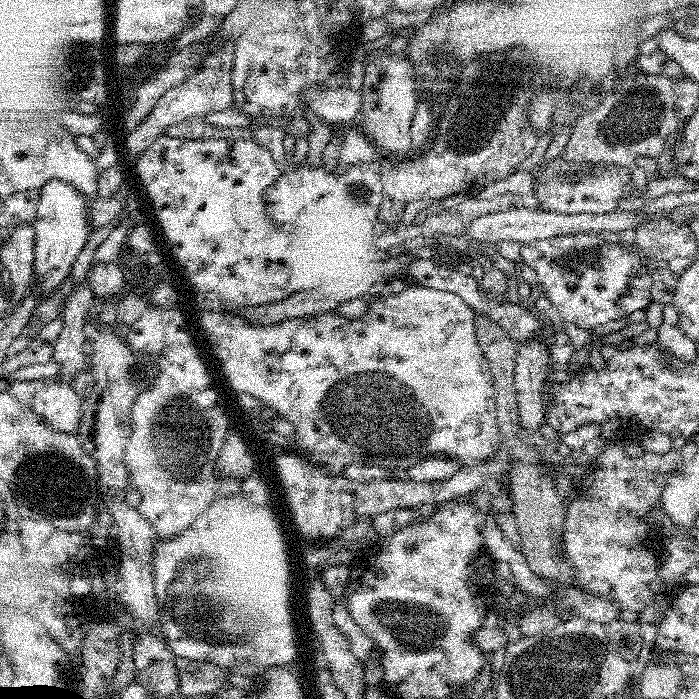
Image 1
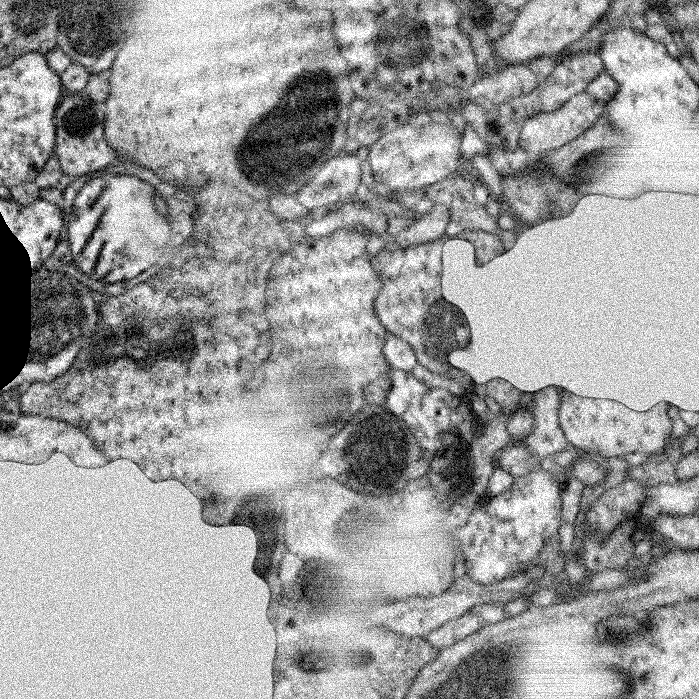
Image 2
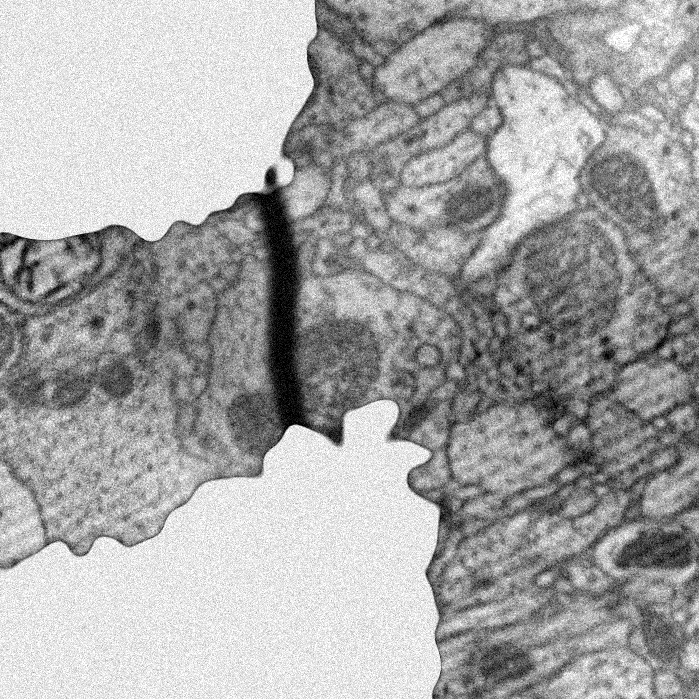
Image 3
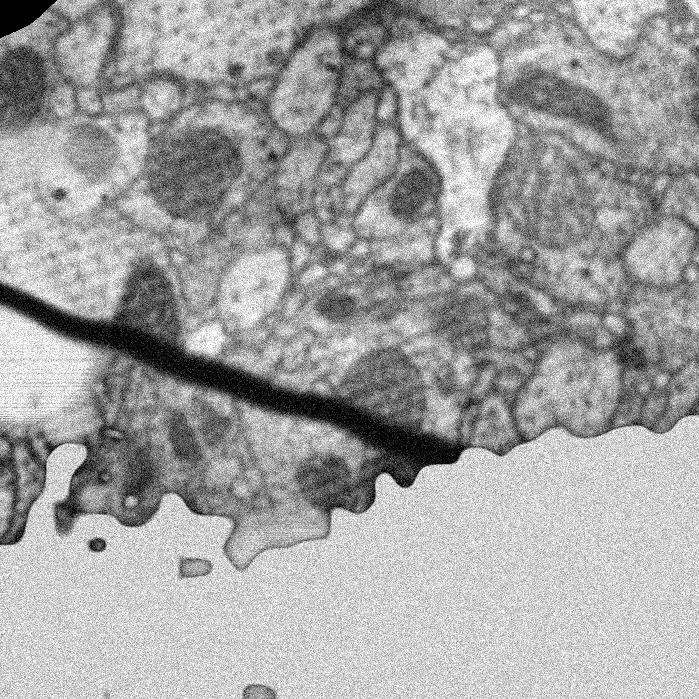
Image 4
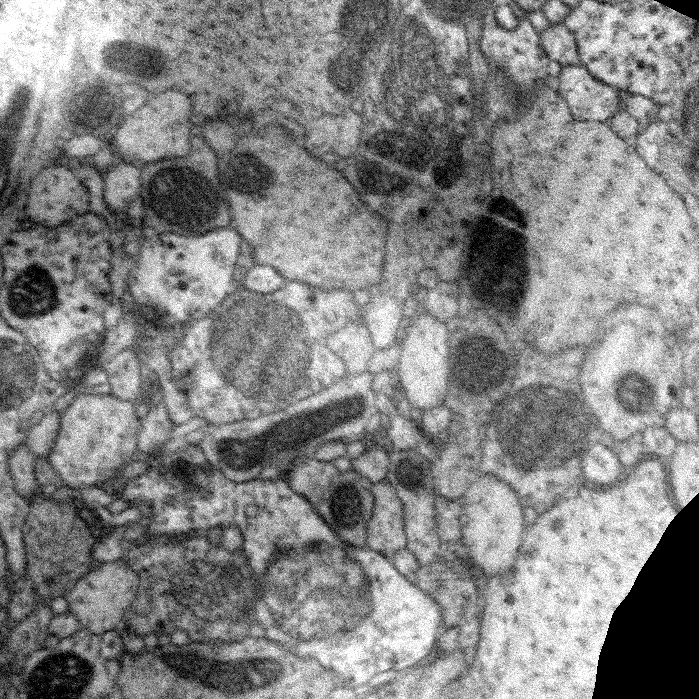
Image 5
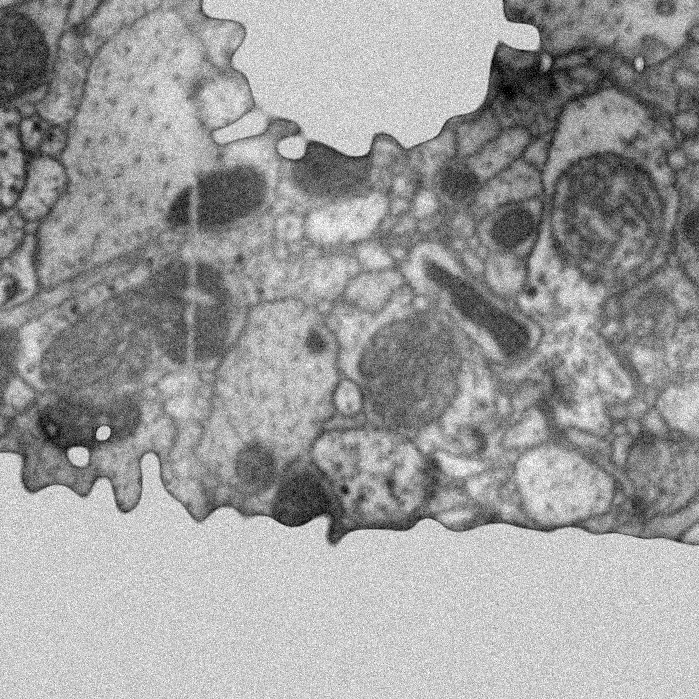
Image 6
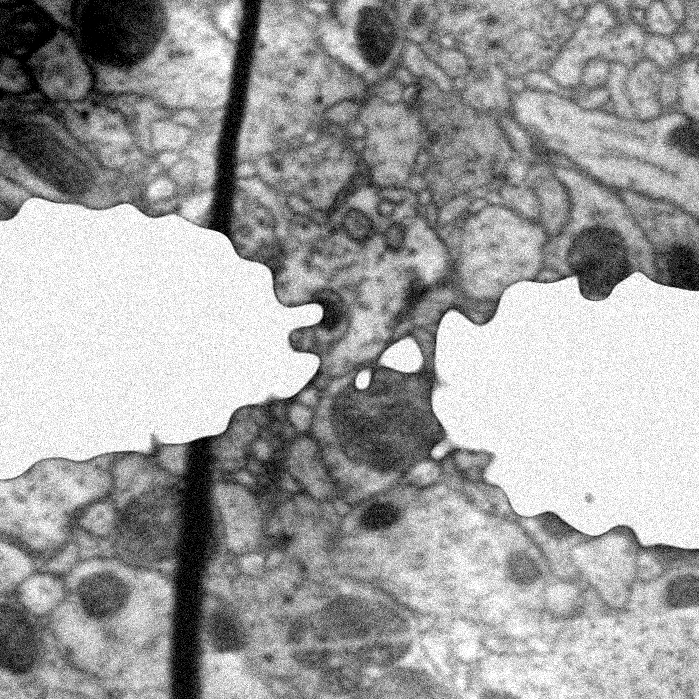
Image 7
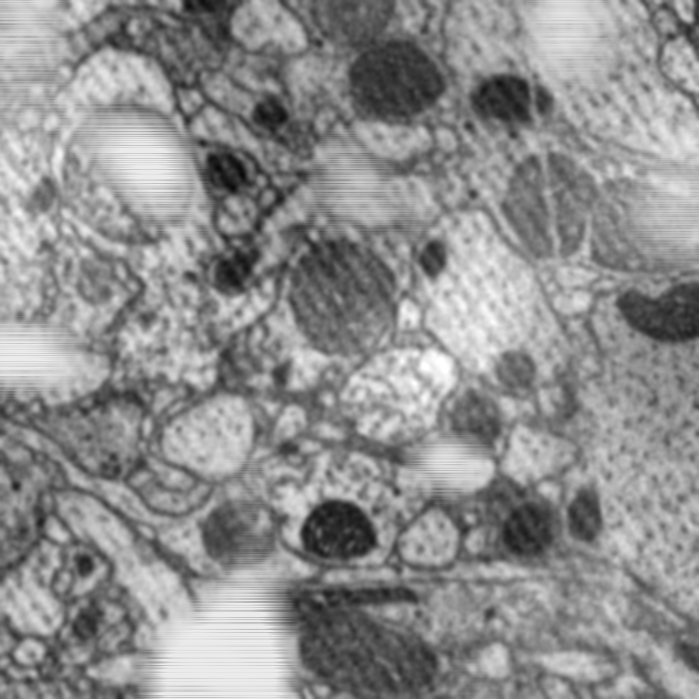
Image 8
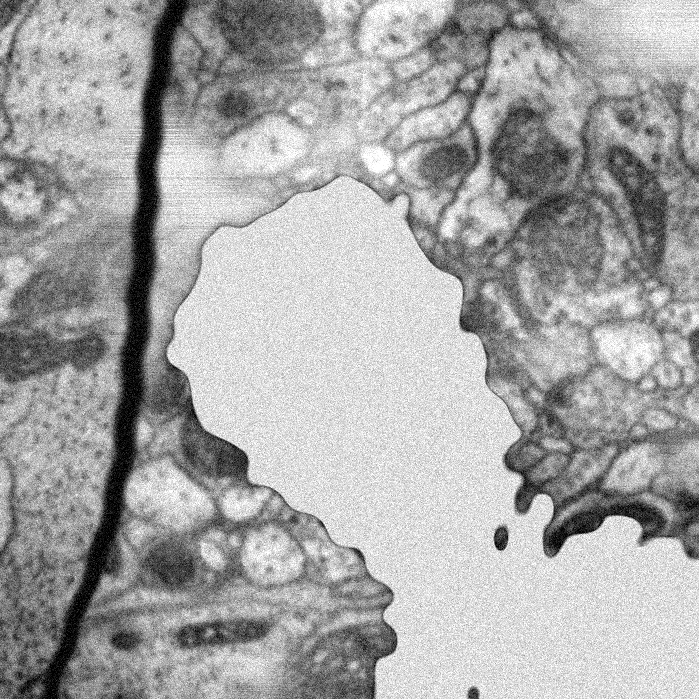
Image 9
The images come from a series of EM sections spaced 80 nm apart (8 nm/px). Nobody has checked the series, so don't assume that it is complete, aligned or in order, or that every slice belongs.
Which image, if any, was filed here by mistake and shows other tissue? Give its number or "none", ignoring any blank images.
1

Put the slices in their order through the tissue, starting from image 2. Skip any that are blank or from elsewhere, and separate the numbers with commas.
2, 3, 4, 9, 5, 6, 8, 7

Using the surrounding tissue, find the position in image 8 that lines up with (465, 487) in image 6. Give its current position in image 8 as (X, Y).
(304, 417)

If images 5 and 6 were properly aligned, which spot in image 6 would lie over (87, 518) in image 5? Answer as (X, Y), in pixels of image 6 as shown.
(640, 452)

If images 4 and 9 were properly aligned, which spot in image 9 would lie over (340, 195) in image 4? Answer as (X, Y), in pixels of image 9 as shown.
(395, 121)

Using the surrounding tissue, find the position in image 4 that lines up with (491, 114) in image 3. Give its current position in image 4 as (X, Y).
(391, 91)

